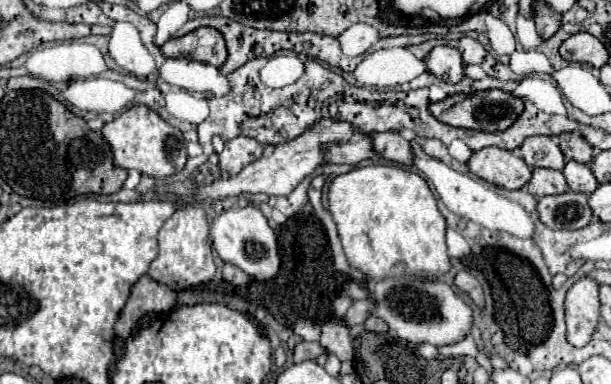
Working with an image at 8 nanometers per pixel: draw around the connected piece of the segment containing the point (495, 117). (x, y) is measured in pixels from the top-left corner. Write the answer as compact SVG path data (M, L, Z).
M488 89L488 91L478 91L472 95L450 95L444 101L432 103L430 113L452 127L464 127L464 129L476 129L476 131L486 131L486 133L496 133L496 131L506 131L516 123L516 119L524 111L524 101L514 97L512 93L504 93L500 89Z

